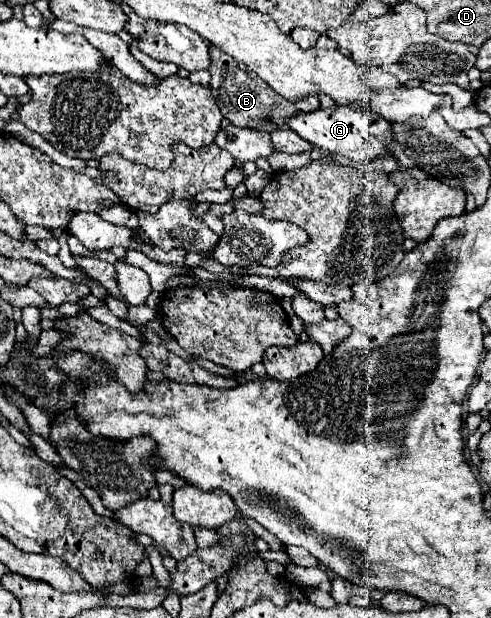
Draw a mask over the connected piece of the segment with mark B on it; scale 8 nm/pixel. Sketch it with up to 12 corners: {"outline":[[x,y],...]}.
{"outline":[[211,49],[209,89],[235,127],[287,129],[299,113],[245,65]]}

